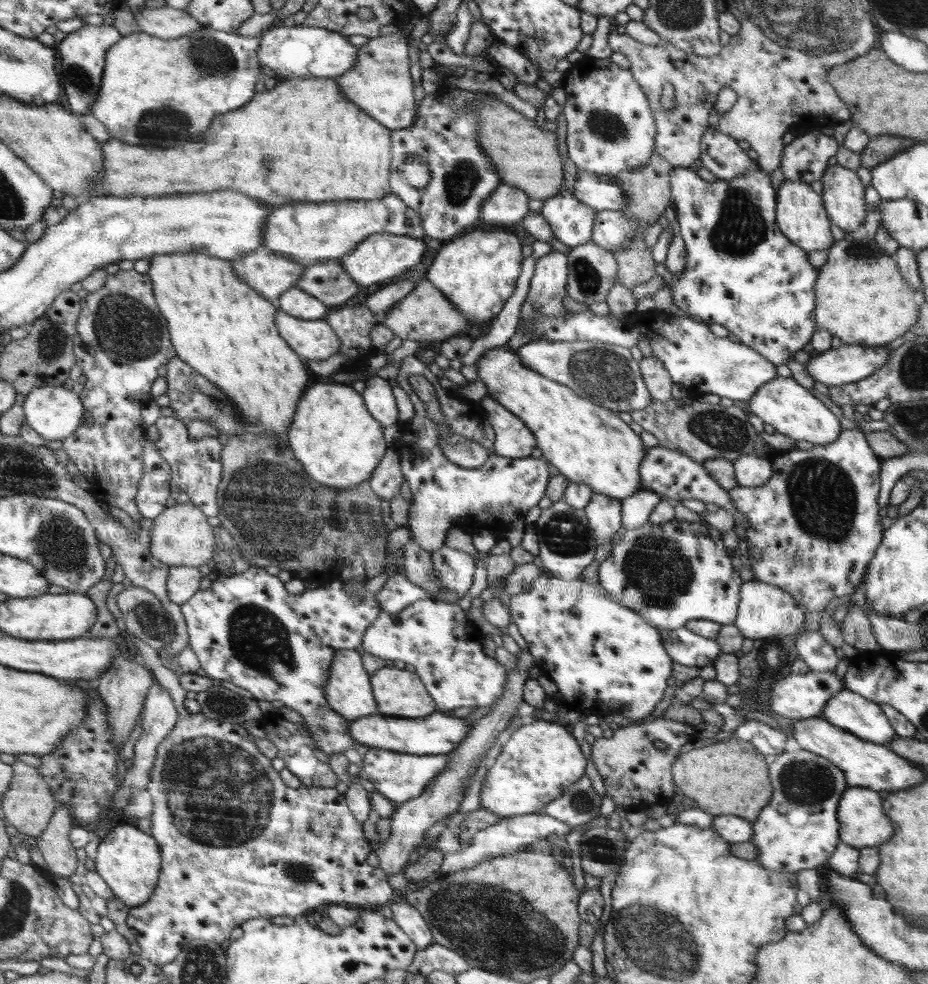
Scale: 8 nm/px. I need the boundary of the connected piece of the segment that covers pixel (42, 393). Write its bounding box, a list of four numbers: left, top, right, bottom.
[23,386,88,442]

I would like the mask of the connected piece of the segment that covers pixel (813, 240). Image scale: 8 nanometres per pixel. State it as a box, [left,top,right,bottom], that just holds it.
[777,180,832,253]

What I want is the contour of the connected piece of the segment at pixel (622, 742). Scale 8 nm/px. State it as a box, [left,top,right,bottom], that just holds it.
[591,718,694,812]

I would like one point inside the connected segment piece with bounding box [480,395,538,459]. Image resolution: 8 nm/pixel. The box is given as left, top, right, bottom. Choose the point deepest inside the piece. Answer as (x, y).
(514, 440)

